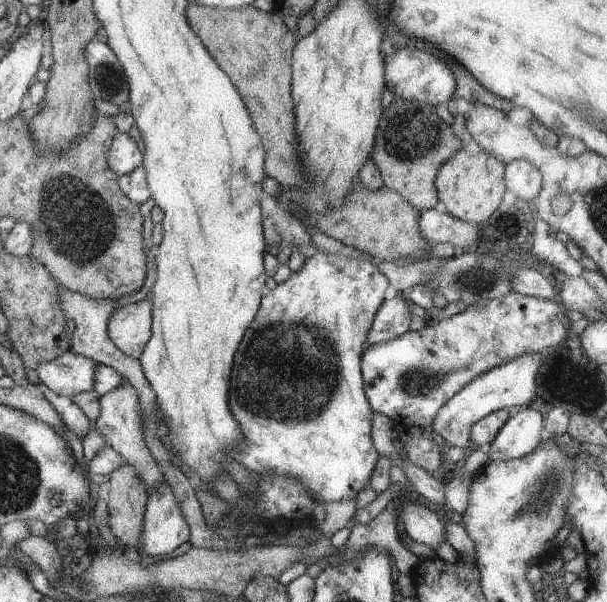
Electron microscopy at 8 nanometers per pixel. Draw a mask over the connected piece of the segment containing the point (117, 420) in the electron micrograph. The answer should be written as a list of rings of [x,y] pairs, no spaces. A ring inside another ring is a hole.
[[[125,380],[125,383],[115,386],[100,397],[100,414],[93,425],[103,434],[108,445],[123,455],[129,465],[136,469],[142,477],[144,488],[149,491],[165,482],[165,479],[160,465],[151,455],[145,443],[142,417],[142,407],[137,390]]]

